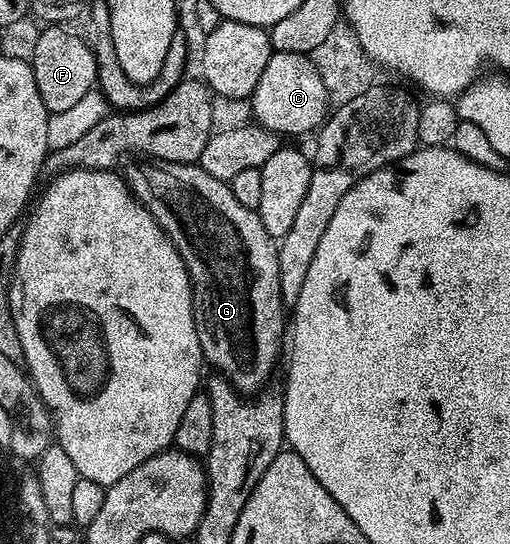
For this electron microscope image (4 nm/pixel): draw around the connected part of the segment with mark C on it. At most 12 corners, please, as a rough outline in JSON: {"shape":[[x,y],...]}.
{"shape":[[273,52],[252,118],[277,136],[319,131],[328,89],[307,54]]}

